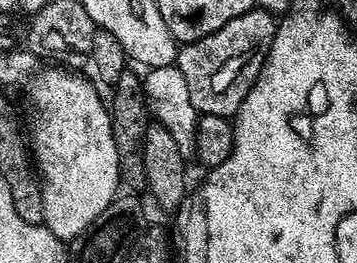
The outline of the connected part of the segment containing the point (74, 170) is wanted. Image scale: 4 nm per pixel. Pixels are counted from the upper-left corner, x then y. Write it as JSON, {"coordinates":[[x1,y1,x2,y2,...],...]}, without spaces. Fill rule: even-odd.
{"coordinates":[[51,71,42,75,30,84,35,120,31,127,29,123,29,151,41,184,41,223,54,233,56,239,70,241,89,229,89,225,93,225,93,221,97,221,97,217,101,217,101,213,105,213,105,209,109,209,111,202,120,194,119,146,113,137,108,104,99,96,100,88,91,79,92,84,85,76,74,75,71,71]]}

